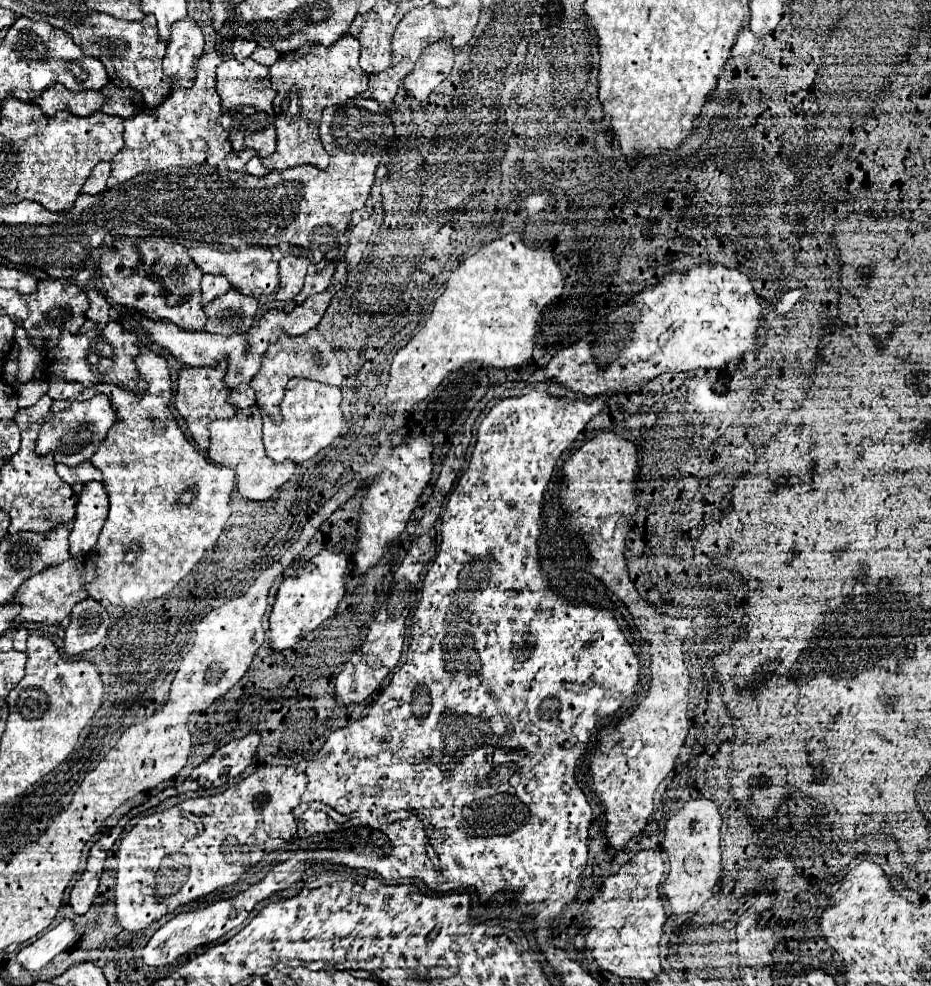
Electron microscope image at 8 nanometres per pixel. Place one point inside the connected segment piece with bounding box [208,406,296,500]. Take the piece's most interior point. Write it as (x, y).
(237, 442)

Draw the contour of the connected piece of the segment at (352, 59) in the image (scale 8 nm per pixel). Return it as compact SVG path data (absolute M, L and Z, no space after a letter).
M344 34L332 46L314 44L310 48L310 54L304 54L300 58L280 56L270 66L270 82L272 88L276 90L274 112L276 112L278 146L270 158L262 160L266 168L284 170L298 164L314 164L318 168L328 166L330 156L324 150L322 140L318 136L322 110L326 106L342 104L368 88L370 74L362 72L358 58L360 58L360 42L352 34Z

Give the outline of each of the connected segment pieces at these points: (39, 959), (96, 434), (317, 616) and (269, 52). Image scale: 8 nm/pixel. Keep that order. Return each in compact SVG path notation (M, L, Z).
M62 920L58 926L44 932L34 942L26 944L18 952L18 962L26 970L40 970L44 968L56 954L74 946L76 942L76 924L72 920Z
M98 394L84 402L56 400L48 412L46 422L38 432L36 452L48 454L52 450L56 462L62 462L66 466L76 466L94 456L94 450L98 450L98 446L102 444L114 422L118 422L118 412L110 408L110 400L104 394Z
M324 548L304 568L300 568L296 576L284 578L276 594L274 608L270 612L270 644L274 646L274 650L292 648L298 640L302 640L306 634L318 628L326 618L334 616L340 600L346 594L346 570L348 556L342 550Z
M258 46L258 48L252 52L252 58L254 58L256 62L264 64L264 66L270 66L278 56L280 56L280 54L278 54L274 48L262 48L262 46Z

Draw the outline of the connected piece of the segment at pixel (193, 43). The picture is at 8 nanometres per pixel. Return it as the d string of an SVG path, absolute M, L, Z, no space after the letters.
M190 18L174 22L174 26L170 28L168 50L164 56L164 72L176 78L176 88L192 84L194 60L202 54L202 50L204 50L202 28Z

